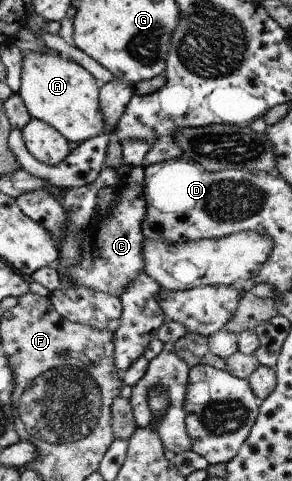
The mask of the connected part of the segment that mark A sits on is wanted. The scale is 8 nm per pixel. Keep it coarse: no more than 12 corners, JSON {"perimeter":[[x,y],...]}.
{"perimeter":[[50,50],[21,54],[17,93],[73,146],[103,133],[96,78]]}

